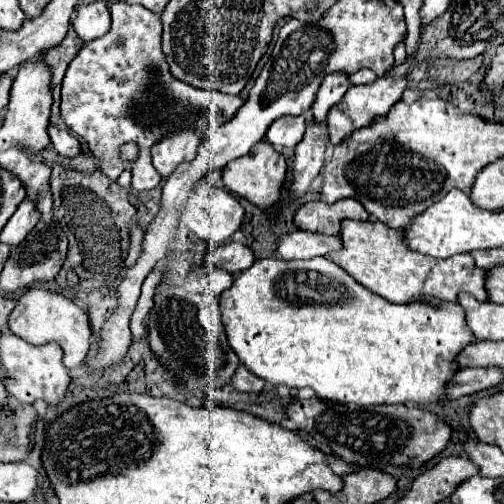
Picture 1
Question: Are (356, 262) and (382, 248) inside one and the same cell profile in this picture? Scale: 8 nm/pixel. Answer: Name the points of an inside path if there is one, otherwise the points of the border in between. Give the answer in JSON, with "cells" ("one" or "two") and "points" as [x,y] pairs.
{"cells":"one","points":[[369,260]]}

